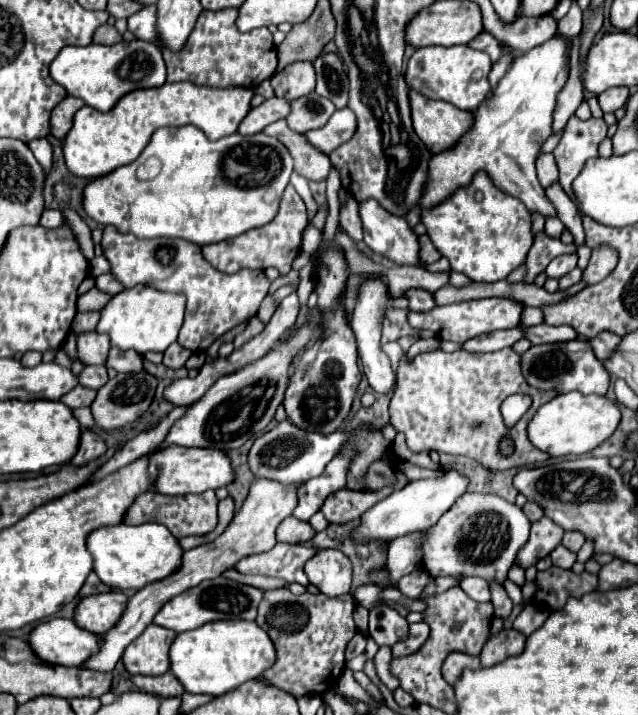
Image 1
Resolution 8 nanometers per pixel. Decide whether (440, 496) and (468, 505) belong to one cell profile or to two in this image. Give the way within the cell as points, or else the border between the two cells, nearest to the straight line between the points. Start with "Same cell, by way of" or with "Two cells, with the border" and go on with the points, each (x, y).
Two cells, with the border (421, 533), (423, 530), (432, 527), (433, 524), (436, 524), (437, 520), (440, 520), (440, 517), (467, 492)

